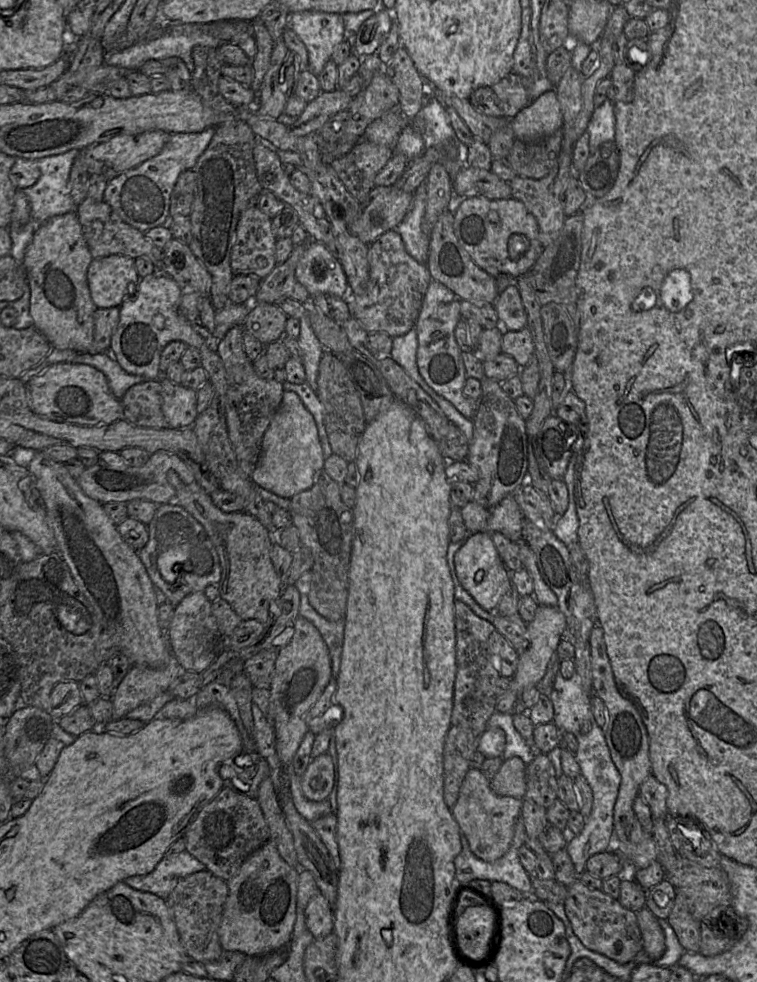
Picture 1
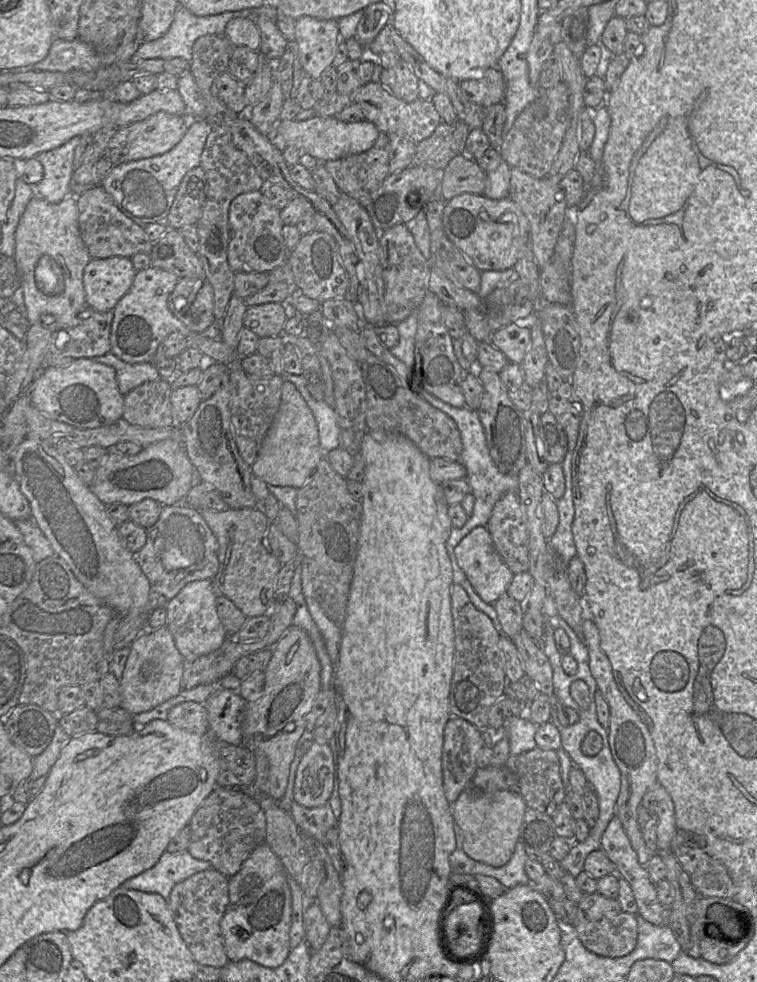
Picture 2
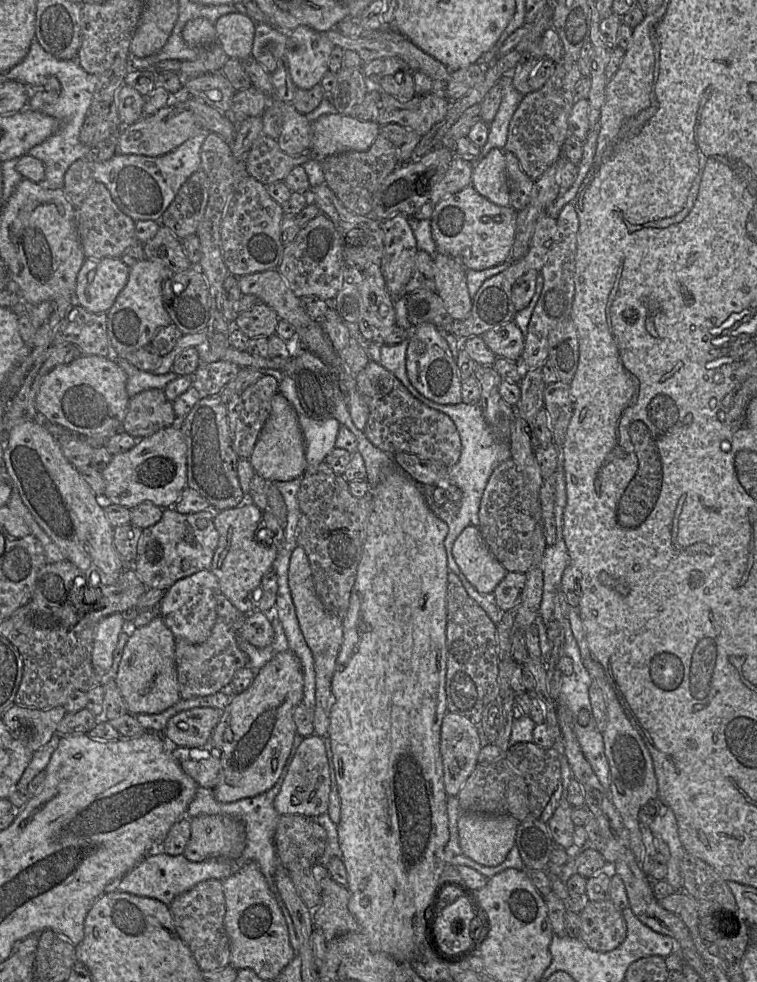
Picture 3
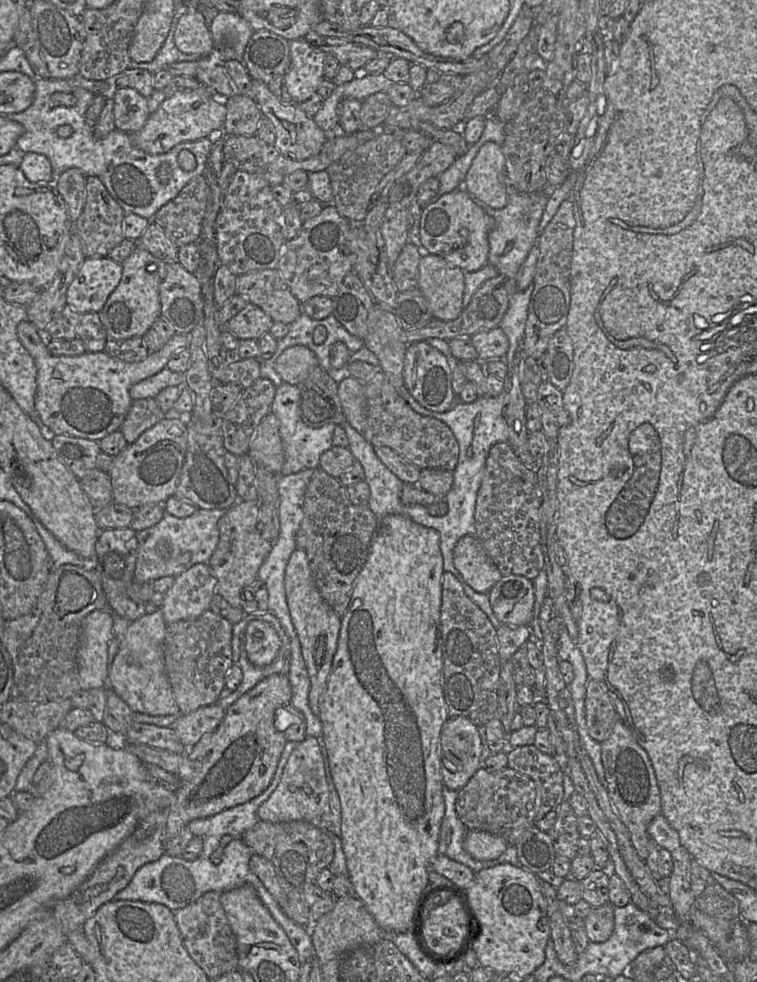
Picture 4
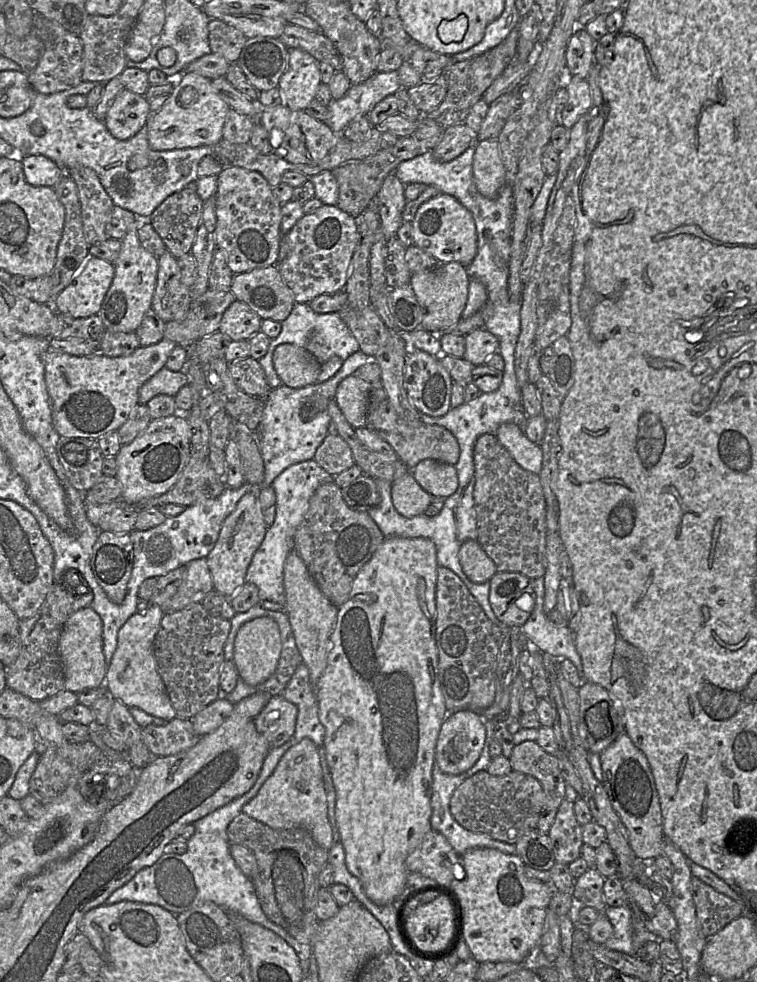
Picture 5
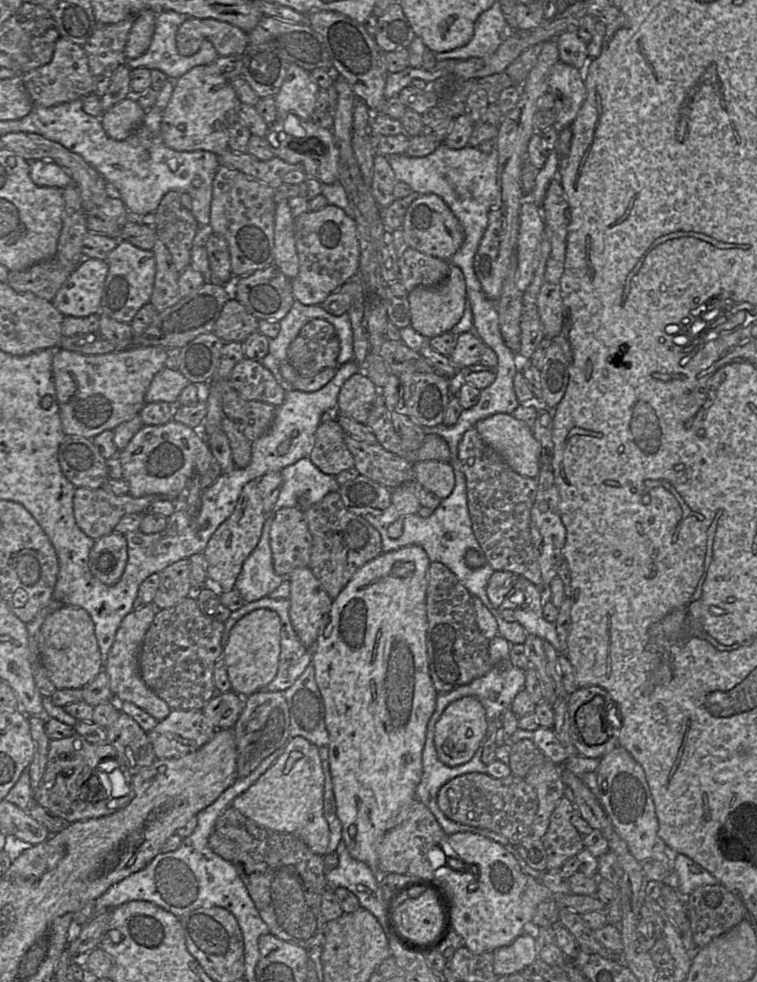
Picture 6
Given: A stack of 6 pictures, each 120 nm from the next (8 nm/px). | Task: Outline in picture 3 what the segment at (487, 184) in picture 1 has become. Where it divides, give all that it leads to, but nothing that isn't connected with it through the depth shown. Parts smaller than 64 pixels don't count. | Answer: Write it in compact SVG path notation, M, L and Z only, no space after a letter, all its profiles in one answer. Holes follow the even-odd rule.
M454 156L444 176L432 188L429 202L435 205L445 197L470 186L473 167L469 161Z

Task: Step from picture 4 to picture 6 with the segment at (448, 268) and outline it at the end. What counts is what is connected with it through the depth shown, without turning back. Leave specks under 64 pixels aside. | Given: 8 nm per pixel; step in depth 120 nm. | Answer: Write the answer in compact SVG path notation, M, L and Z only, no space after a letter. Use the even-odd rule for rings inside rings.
M450 265L448 276L439 284L426 287L419 285L408 293L410 326L426 338L449 332L461 319L466 302L466 281L462 270Z

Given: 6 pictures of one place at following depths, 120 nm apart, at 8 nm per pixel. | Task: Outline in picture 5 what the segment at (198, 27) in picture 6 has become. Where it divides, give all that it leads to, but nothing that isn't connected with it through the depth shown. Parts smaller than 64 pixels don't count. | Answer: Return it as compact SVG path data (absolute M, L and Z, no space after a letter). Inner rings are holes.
M210 19L208 31L211 51L221 55L229 63L237 62L248 40L243 32L218 19Z

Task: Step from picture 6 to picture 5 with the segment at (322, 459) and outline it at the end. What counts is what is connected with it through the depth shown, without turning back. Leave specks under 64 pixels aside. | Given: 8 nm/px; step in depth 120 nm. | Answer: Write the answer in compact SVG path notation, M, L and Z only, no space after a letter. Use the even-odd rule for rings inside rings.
M339 434L326 435L316 449L313 460L332 476L340 474L355 464L350 447Z

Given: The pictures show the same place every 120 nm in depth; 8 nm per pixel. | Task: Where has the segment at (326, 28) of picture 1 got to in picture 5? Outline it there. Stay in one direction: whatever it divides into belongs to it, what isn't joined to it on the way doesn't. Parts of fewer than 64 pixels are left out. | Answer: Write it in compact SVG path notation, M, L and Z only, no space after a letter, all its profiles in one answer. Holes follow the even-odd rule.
M298 48L289 49L289 63L282 75L278 87L283 103L291 110L305 111L315 100L321 84L319 61Z

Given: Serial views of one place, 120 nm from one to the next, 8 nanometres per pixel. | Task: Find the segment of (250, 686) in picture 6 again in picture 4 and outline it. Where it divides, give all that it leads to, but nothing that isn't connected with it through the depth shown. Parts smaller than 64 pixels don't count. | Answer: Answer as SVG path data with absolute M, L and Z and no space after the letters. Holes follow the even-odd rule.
M252 620L245 631L245 649L249 661L259 667L269 665L281 647L275 629L265 621Z

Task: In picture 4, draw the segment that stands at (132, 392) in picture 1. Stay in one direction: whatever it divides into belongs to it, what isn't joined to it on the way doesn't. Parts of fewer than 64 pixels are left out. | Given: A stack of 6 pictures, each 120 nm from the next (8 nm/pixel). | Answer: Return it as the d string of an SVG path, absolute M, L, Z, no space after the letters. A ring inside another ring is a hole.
M155 398L133 400L120 431L128 444L136 441L147 429L166 417Z

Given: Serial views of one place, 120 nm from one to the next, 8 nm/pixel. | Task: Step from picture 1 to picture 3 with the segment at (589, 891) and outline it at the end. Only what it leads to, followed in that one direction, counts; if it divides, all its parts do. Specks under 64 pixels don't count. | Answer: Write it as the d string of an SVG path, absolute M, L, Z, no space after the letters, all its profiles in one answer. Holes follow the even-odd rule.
M611 900L588 901L579 918L579 939L595 952L612 951L626 938L622 911Z

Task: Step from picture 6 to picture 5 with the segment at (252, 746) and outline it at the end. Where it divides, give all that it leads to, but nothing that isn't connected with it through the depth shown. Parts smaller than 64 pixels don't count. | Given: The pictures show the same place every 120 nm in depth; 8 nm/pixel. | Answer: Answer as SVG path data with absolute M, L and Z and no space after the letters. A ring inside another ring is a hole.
M282 694L273 695L255 719L256 730L268 742L270 749L275 749L289 741L295 732L297 708ZM273 710L280 712L280 717L269 723L266 716Z

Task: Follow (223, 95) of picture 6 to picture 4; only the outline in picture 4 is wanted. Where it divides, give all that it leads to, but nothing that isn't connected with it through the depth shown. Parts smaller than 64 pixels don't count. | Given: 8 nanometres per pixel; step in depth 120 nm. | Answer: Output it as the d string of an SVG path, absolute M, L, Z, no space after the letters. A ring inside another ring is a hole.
M207 86L194 91L178 91L167 97L157 110L149 115L139 131L130 133L131 142L134 147L147 154L163 154L179 143L207 138L223 130L226 112L224 100L219 99L217 94L209 94Z

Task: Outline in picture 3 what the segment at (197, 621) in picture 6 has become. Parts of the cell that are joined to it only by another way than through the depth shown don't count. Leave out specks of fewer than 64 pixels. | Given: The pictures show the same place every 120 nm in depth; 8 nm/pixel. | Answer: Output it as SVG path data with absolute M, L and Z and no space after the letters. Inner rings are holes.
M218 619L210 636L203 643L192 644L185 640L176 640L175 663L180 698L187 700L219 692L231 682L237 670L248 665L248 659L240 649L237 633Z

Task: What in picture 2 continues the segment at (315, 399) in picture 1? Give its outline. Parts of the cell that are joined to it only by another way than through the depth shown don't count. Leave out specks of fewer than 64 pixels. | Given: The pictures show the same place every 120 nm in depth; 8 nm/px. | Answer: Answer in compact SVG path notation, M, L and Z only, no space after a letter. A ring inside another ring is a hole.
M283 373L281 377L284 382L287 381L294 384L311 409L319 432L320 452L322 458L327 458L327 455L332 450L339 447L339 428L334 410L324 400L318 401L311 396L302 375Z

